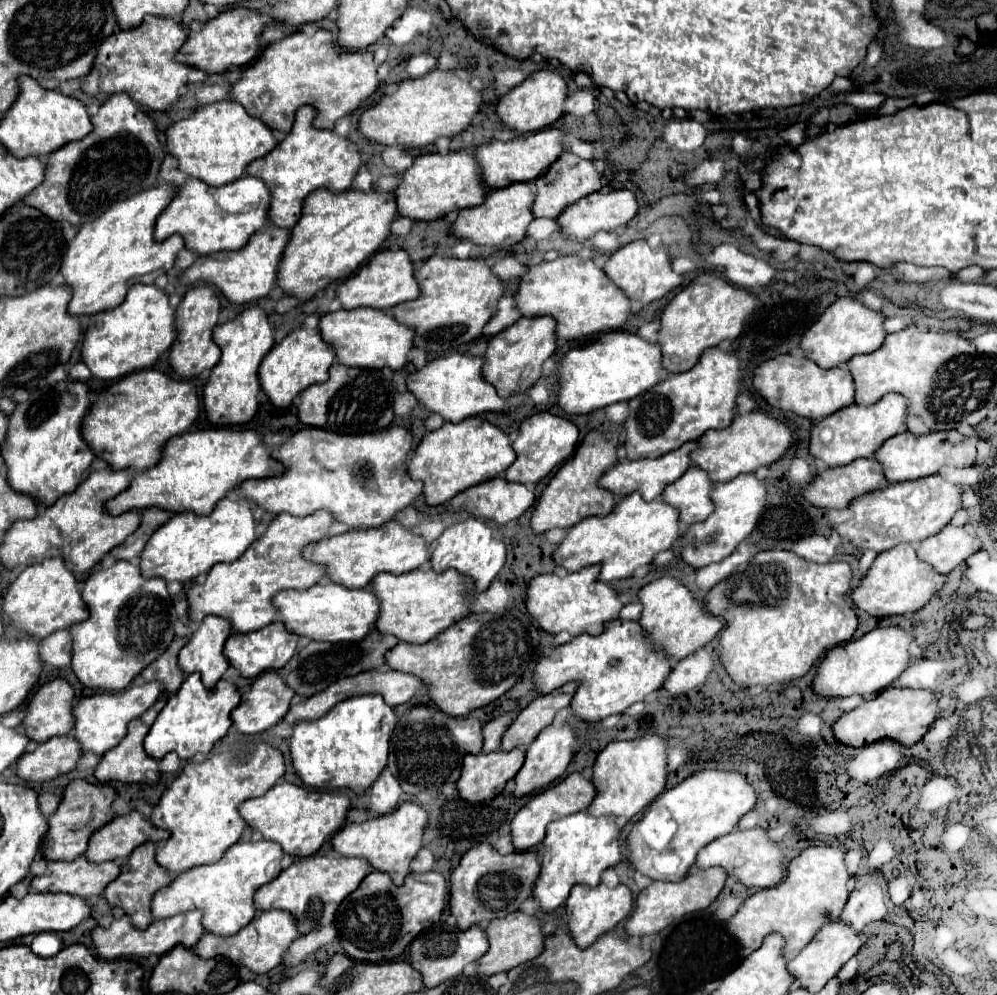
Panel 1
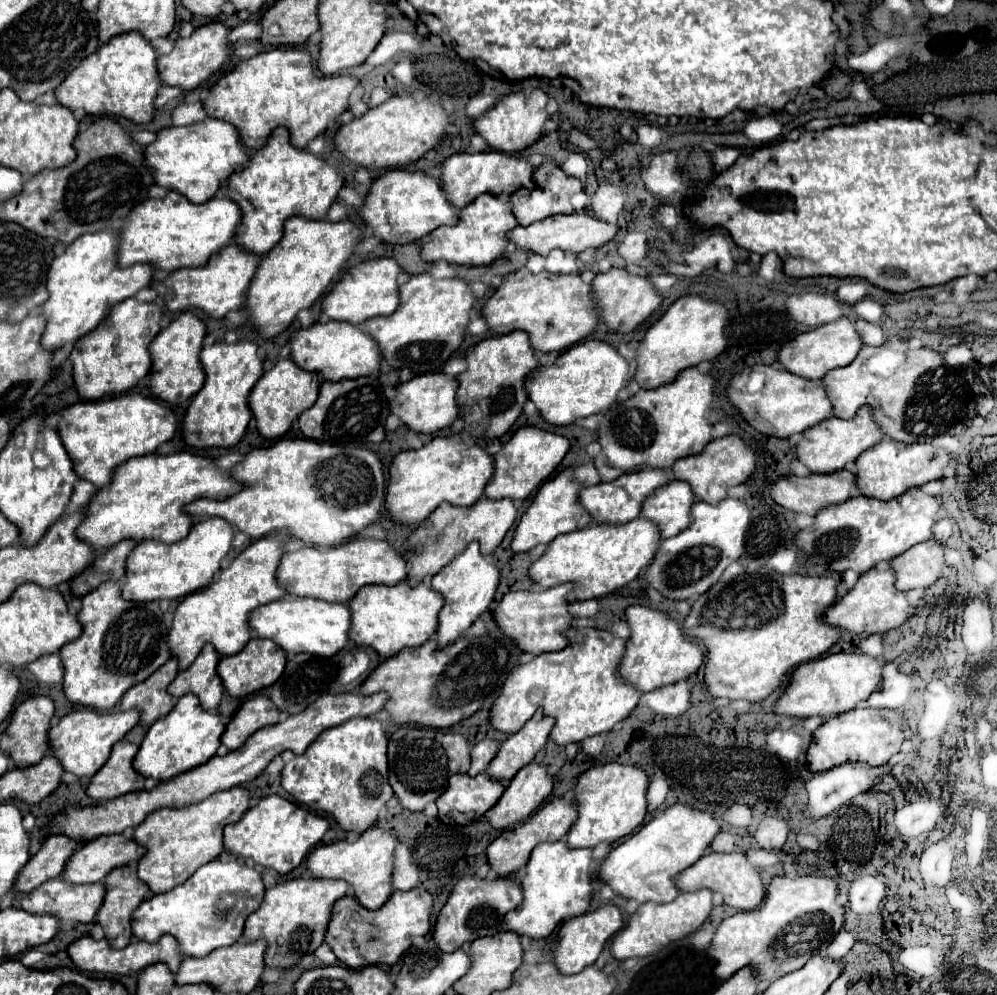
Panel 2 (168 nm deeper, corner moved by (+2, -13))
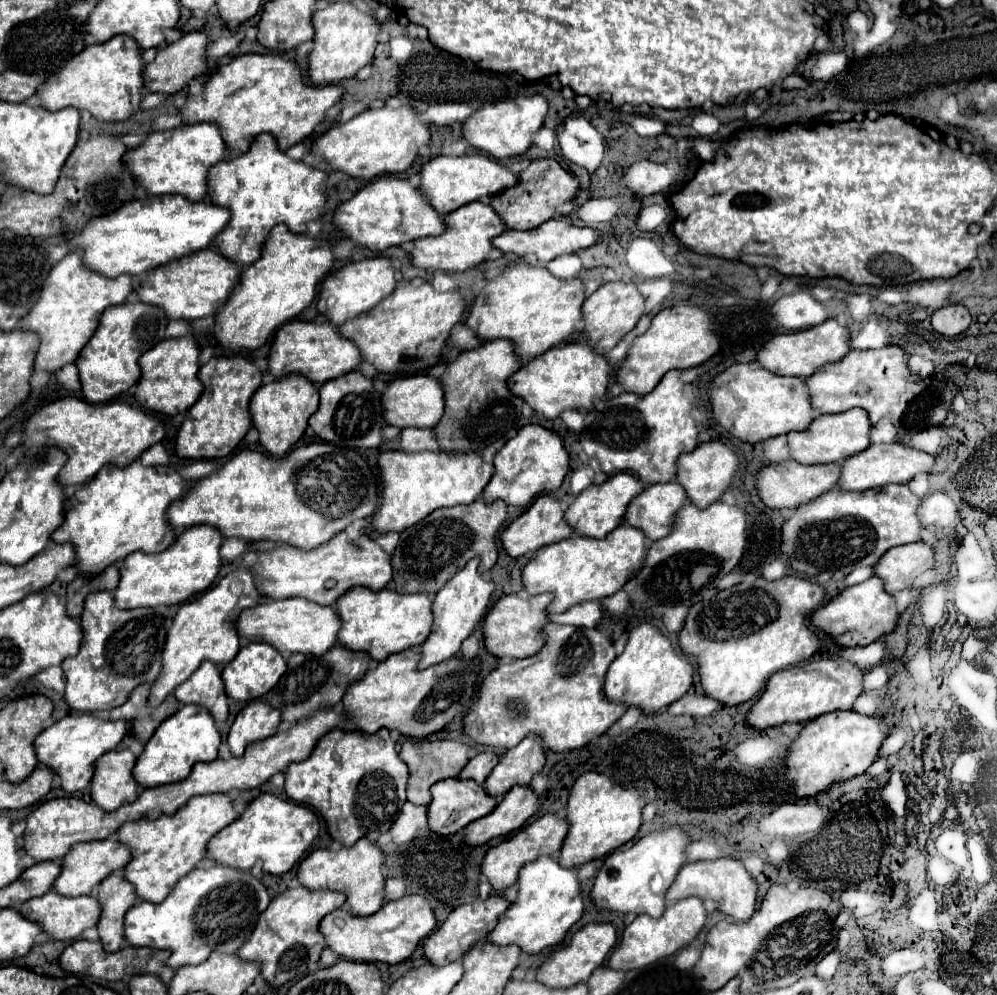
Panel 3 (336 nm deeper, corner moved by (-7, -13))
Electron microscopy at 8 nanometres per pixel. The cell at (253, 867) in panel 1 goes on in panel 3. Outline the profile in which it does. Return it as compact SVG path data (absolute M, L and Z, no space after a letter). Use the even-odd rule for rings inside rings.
M211 866L211 868L197 868L191 870L179 884L171 890L171 896L161 904L151 902L137 902L135 908L127 910L125 916L125 942L129 946L149 946L159 950L169 950L171 956L167 960L169 968L181 968L187 964L201 964L207 960L211 952L227 952L233 954L241 948L241 944L251 936L259 914L269 906L271 898L265 886L253 878L249 872L227 868L227 866Z

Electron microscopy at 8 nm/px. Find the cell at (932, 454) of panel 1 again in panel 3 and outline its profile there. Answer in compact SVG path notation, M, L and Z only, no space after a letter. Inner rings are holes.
M871 444L867 452L859 452L859 456L851 456L851 460L843 460L843 480L839 480L839 488L843 490L871 490L871 488L881 488L889 482L895 484L905 484L909 482L915 474L929 472L935 462L933 454L913 450L903 444Z

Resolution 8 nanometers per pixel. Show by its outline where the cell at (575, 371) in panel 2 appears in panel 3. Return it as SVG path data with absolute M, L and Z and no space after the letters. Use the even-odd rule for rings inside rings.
M573 342L557 348L549 348L543 356L529 360L519 368L517 374L511 374L507 380L511 392L523 398L537 414L553 420L559 418L561 412L573 408L593 408L595 400L601 400L607 392L607 384L613 378L615 368L593 348L587 348L583 342Z

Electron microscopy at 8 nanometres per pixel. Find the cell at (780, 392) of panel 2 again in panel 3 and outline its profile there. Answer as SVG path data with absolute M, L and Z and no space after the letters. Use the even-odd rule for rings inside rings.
M733 364L709 384L709 400L719 426L743 442L761 442L791 430L805 430L815 418L805 382L779 376L765 368L751 370L751 364Z

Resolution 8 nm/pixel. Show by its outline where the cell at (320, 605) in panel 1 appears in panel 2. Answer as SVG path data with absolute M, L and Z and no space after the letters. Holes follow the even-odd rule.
M286 596L282 600L264 604L250 614L250 628L260 638L274 640L286 652L310 652L314 656L334 656L350 642L350 608L338 602L318 598Z

